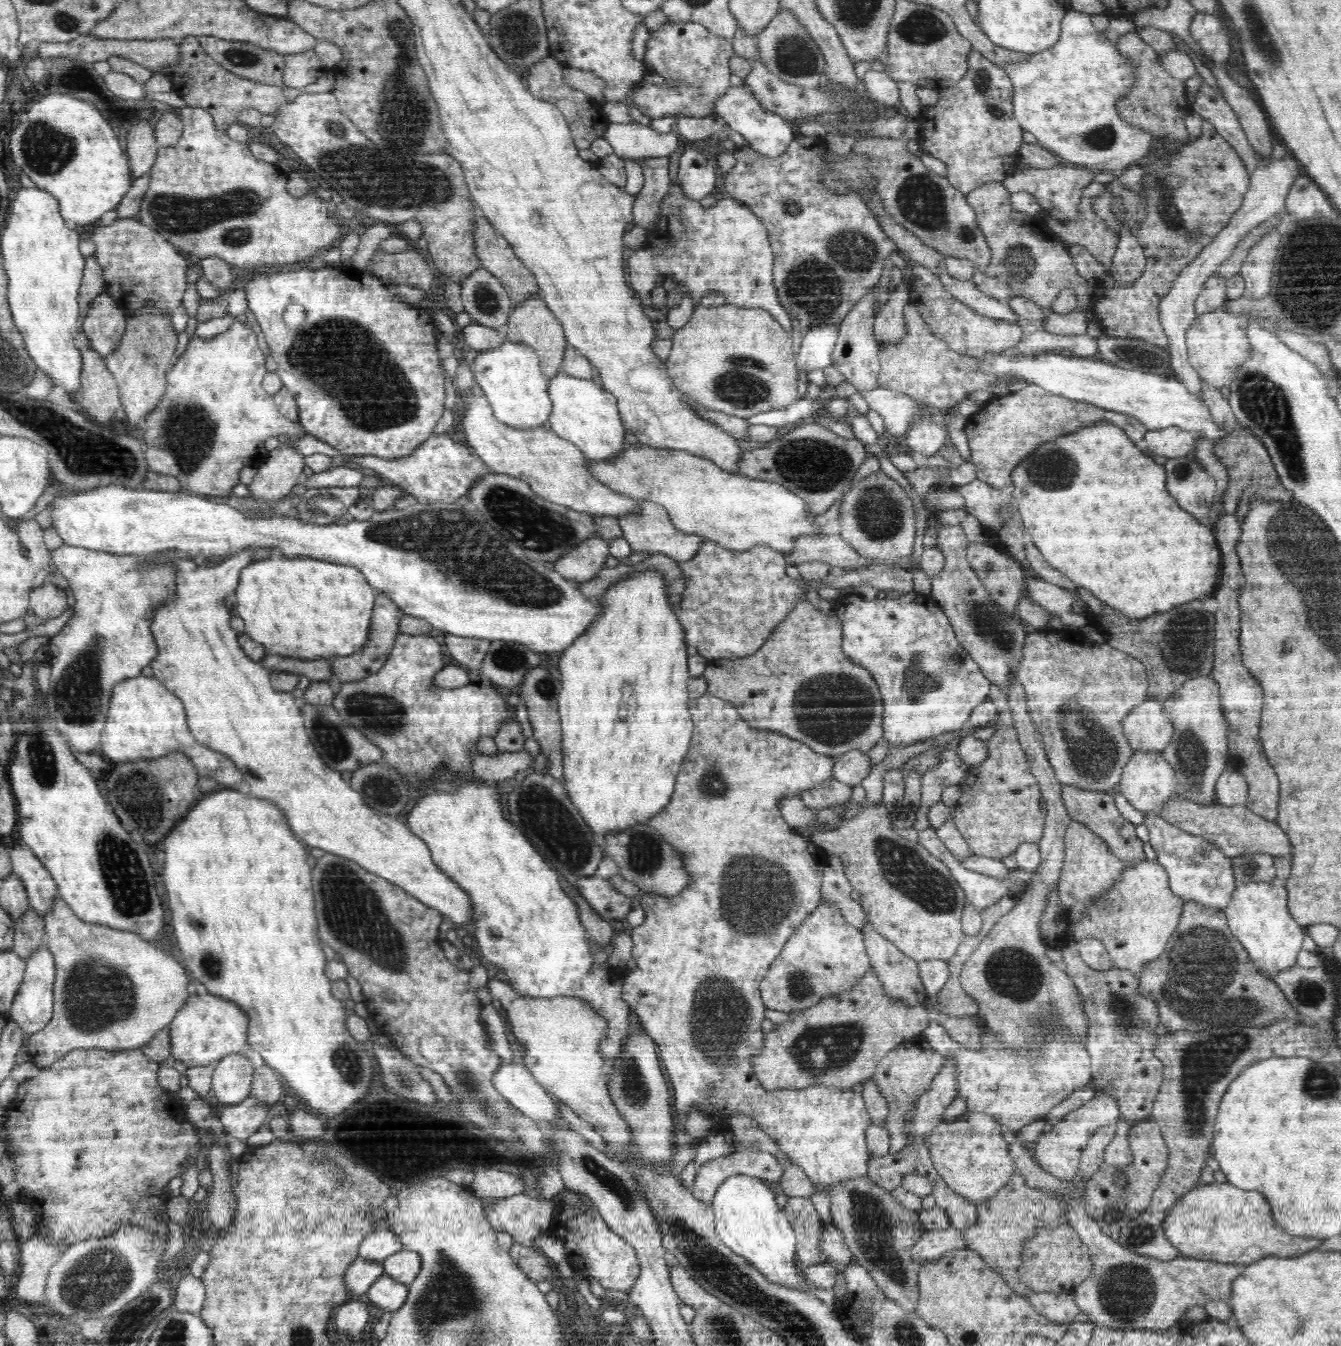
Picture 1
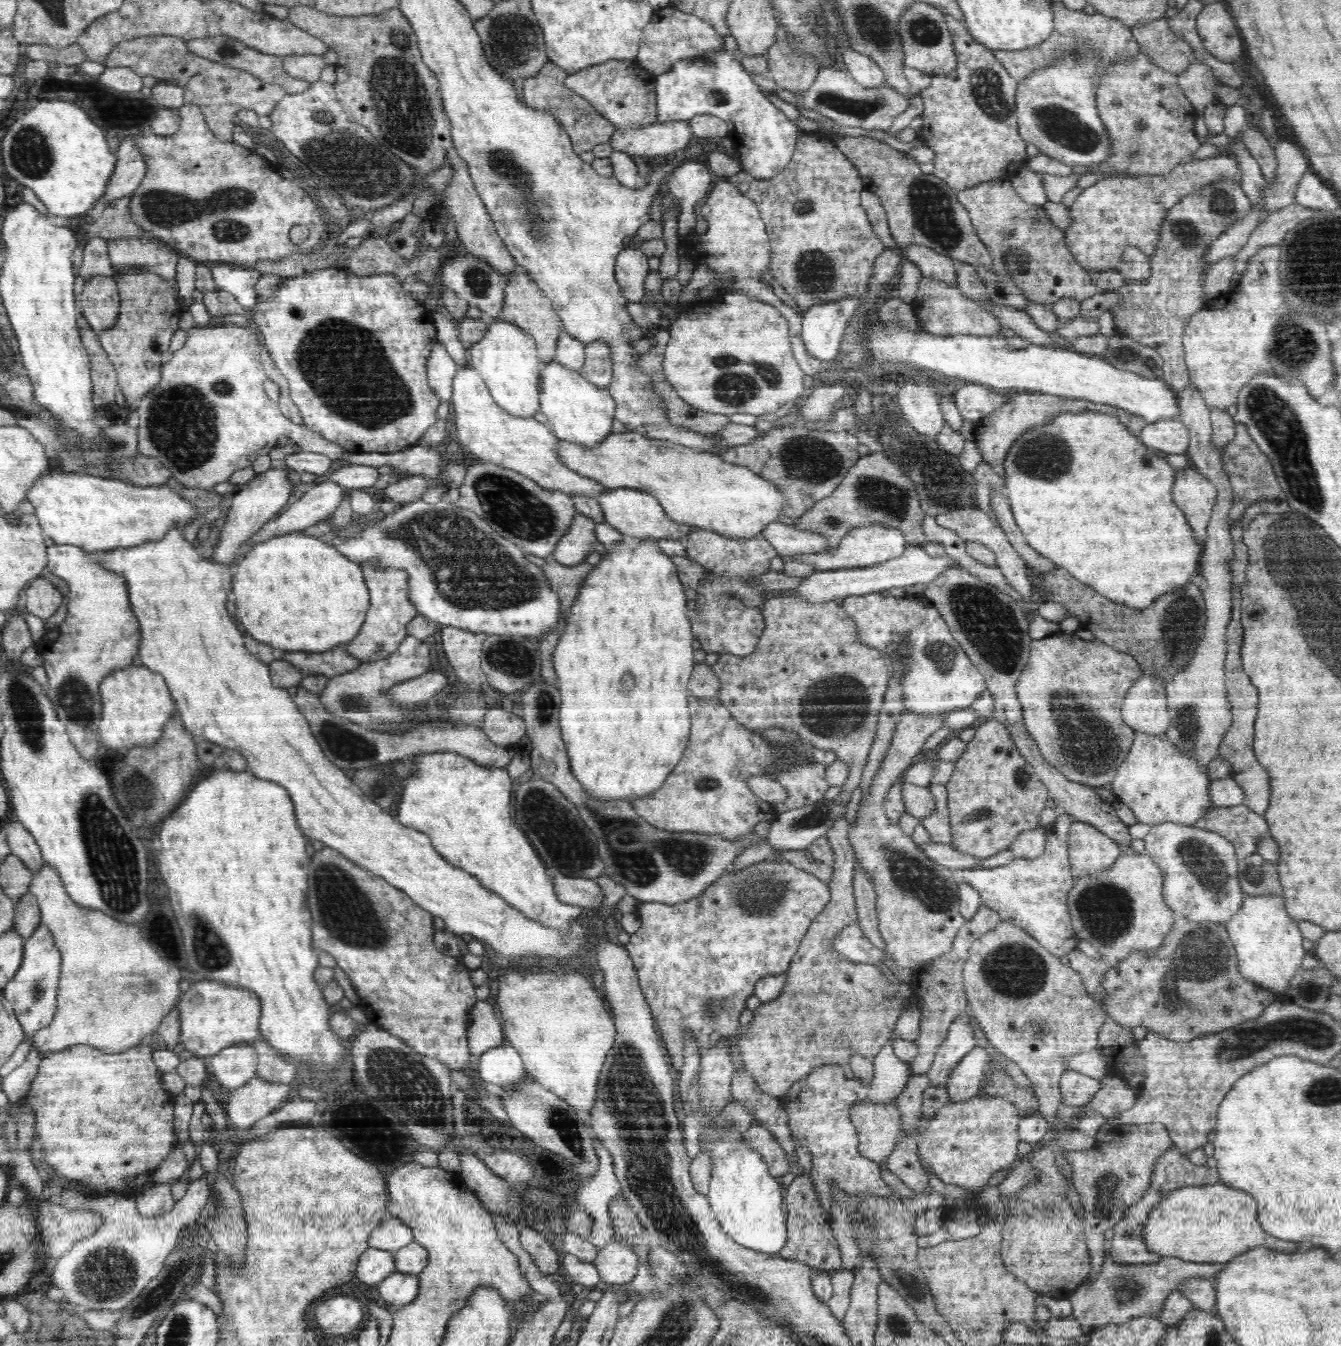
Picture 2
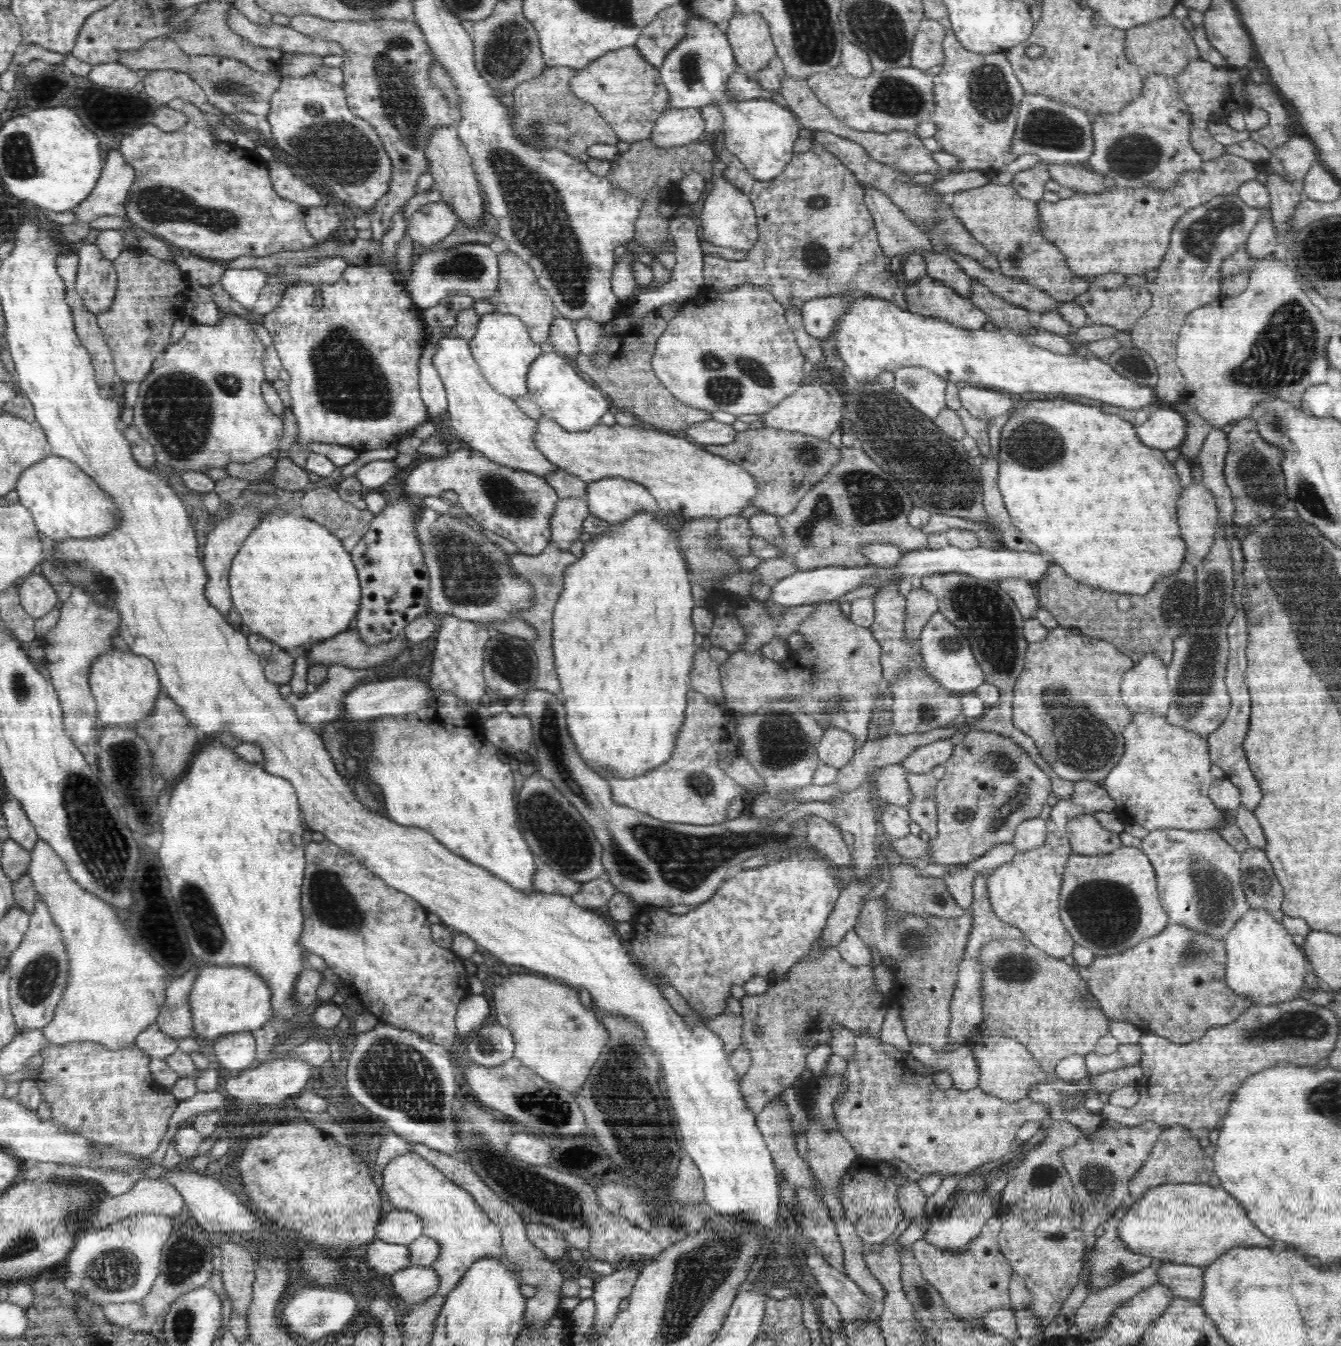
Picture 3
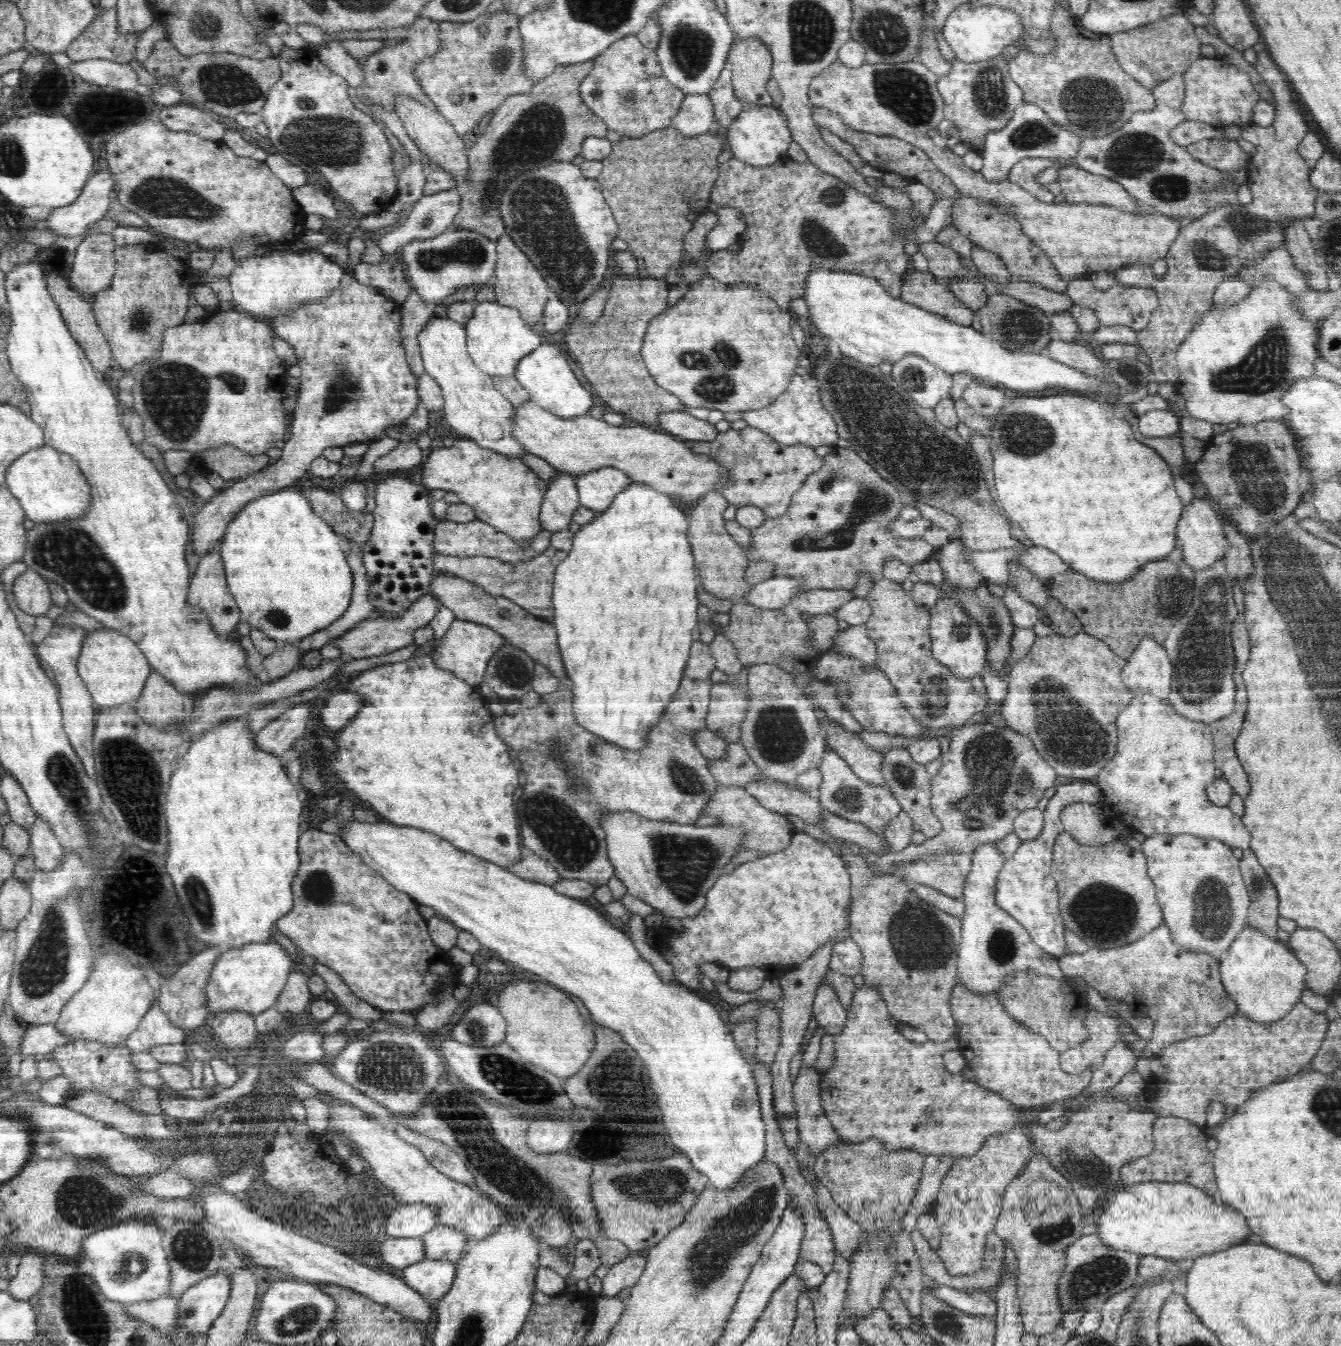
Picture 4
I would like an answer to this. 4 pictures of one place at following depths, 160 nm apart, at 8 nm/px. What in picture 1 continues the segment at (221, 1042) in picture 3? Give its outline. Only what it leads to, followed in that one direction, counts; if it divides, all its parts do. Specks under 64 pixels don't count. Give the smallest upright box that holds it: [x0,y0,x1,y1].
[212,1053,254,1105]

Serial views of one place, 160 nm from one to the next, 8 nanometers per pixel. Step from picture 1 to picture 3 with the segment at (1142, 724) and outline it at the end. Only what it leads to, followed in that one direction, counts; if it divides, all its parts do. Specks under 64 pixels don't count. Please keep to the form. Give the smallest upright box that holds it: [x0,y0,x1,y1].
[1122,656,1172,716]

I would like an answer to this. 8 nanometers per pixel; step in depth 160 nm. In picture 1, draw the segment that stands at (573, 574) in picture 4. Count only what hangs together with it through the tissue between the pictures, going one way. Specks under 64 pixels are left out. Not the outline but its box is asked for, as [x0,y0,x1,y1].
[558,569,693,836]

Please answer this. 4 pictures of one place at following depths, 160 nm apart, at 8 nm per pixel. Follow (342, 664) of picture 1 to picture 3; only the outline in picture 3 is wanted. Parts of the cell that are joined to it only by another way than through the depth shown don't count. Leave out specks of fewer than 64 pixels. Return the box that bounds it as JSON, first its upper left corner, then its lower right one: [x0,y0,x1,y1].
[350,498,429,645]

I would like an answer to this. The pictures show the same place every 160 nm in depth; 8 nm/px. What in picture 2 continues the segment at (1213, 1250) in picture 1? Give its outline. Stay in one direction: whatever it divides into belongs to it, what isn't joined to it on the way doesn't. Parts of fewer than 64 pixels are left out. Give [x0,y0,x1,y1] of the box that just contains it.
[1144,1182,1296,1263]

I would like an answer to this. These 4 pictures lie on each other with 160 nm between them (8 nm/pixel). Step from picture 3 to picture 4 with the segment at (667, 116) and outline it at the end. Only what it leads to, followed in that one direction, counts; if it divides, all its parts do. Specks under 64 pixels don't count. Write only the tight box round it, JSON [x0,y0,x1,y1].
[672,94,714,136]

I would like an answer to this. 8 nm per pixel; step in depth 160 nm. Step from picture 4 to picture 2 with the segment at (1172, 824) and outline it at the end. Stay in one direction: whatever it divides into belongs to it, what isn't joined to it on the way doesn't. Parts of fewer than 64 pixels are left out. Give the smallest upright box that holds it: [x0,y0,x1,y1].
[1111,732,1213,827]

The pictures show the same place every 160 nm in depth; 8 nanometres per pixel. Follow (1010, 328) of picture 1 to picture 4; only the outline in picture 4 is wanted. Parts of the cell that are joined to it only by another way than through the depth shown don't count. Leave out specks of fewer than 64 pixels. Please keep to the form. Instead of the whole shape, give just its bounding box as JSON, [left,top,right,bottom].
[900,271,975,326]

